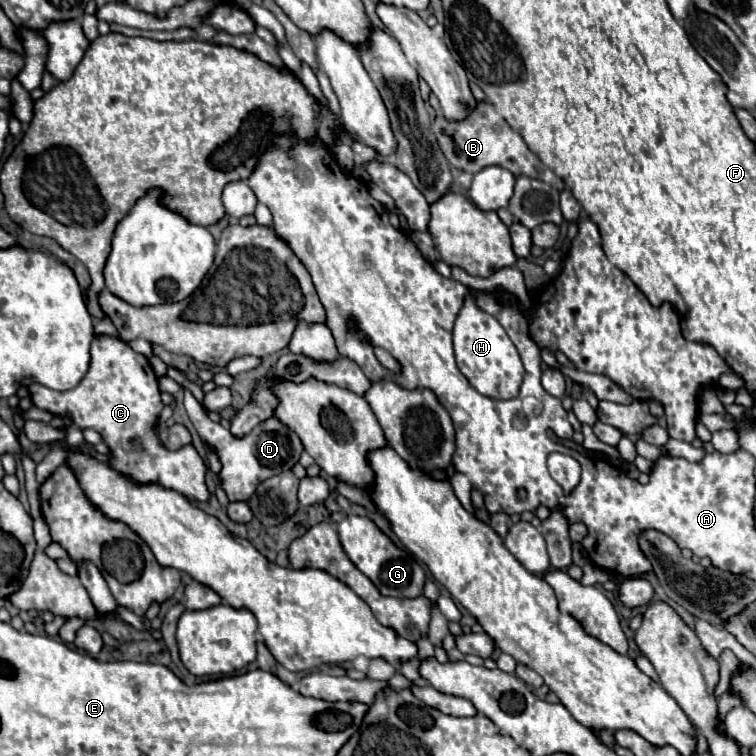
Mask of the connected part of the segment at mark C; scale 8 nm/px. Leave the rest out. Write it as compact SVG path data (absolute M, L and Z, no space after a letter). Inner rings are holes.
M95 336L91 342L91 364L85 378L67 392L51 390L43 384L29 386L31 400L37 408L59 418L69 418L77 428L91 428L101 434L111 448L109 466L137 484L159 484L175 490L193 502L209 502L211 492L205 484L207 466L193 446L167 450L157 436L157 418L163 410L157 376L149 360L137 354L127 342L115 336ZM133 444L145 444L141 452L133 452Z

